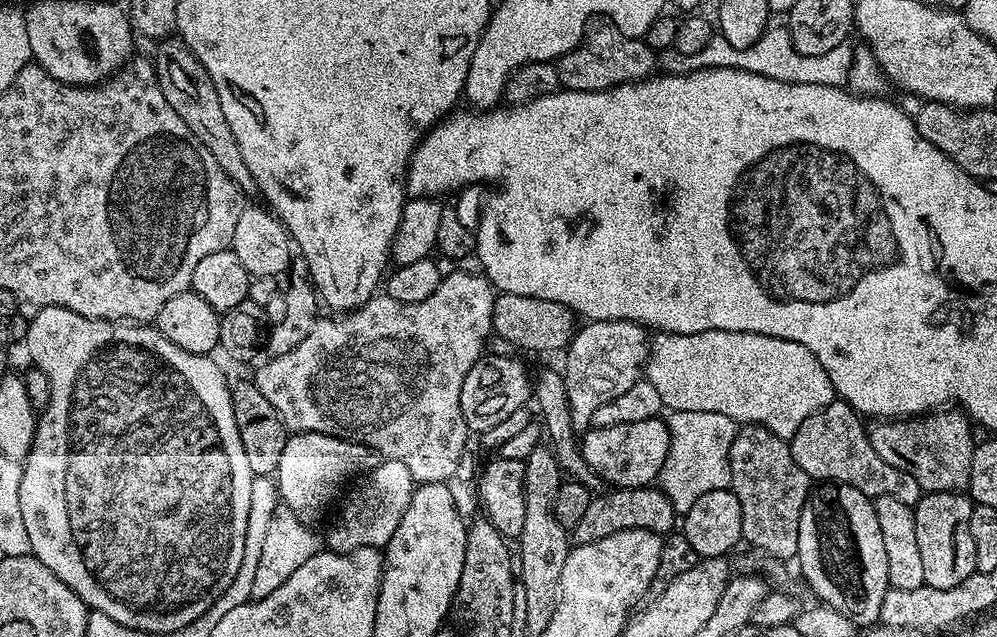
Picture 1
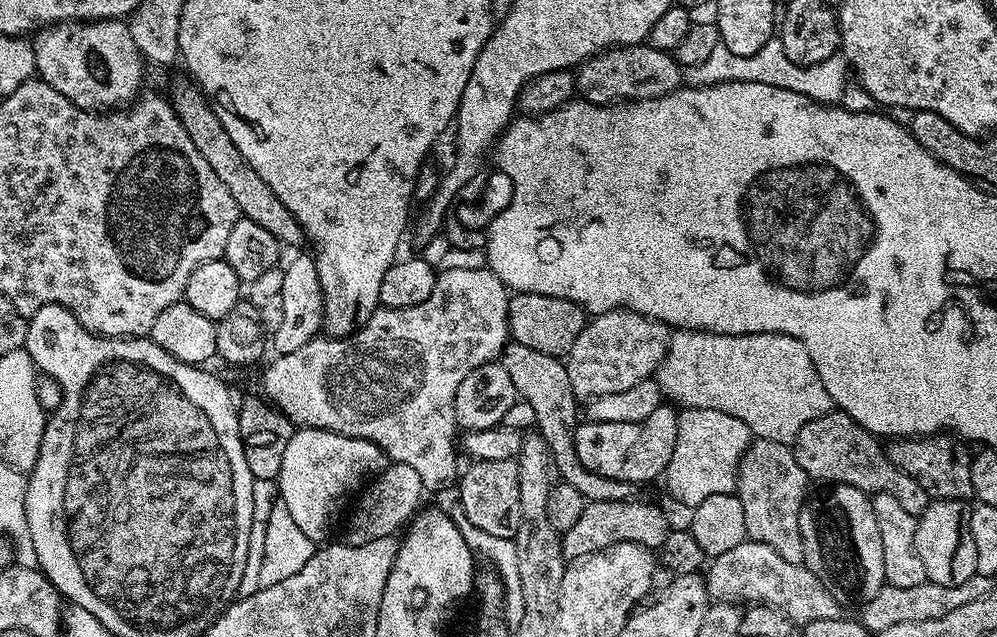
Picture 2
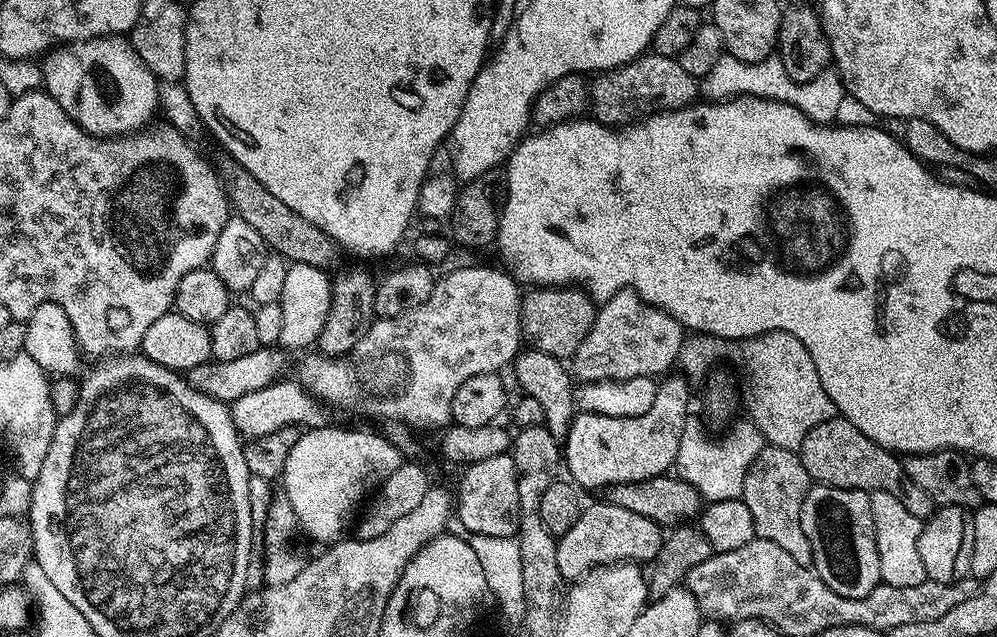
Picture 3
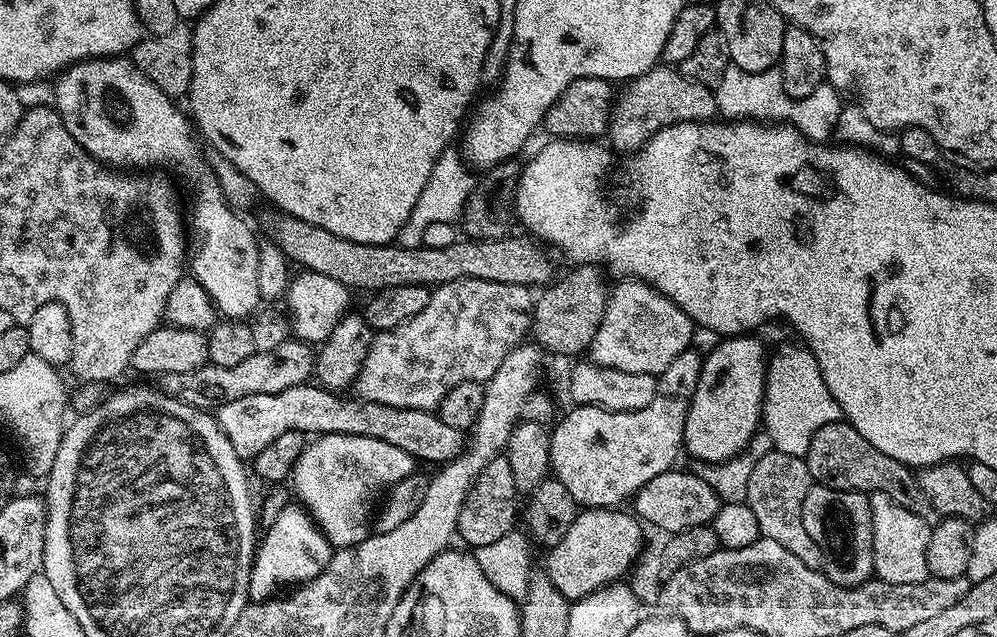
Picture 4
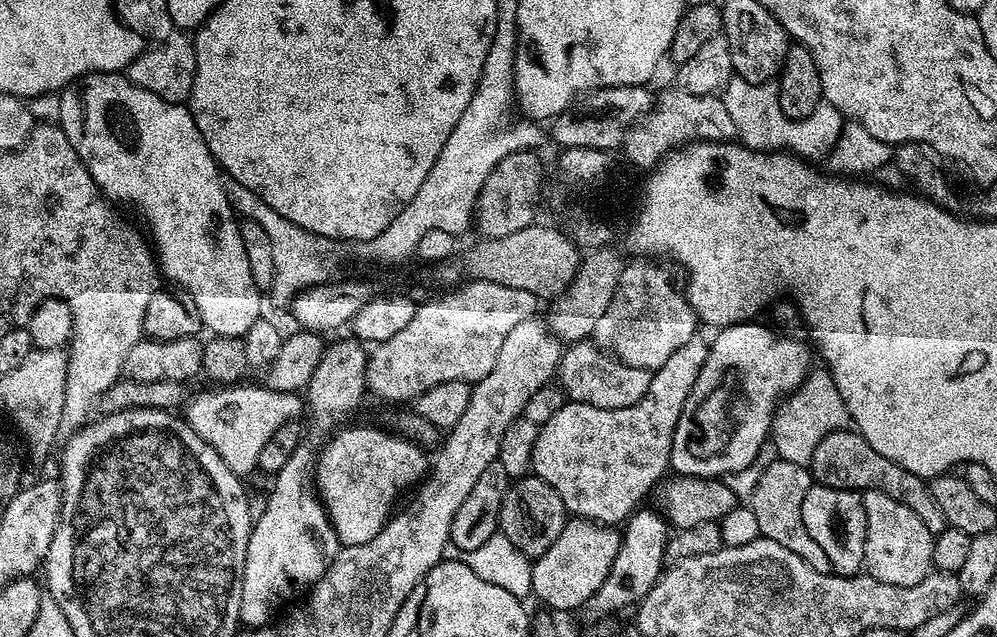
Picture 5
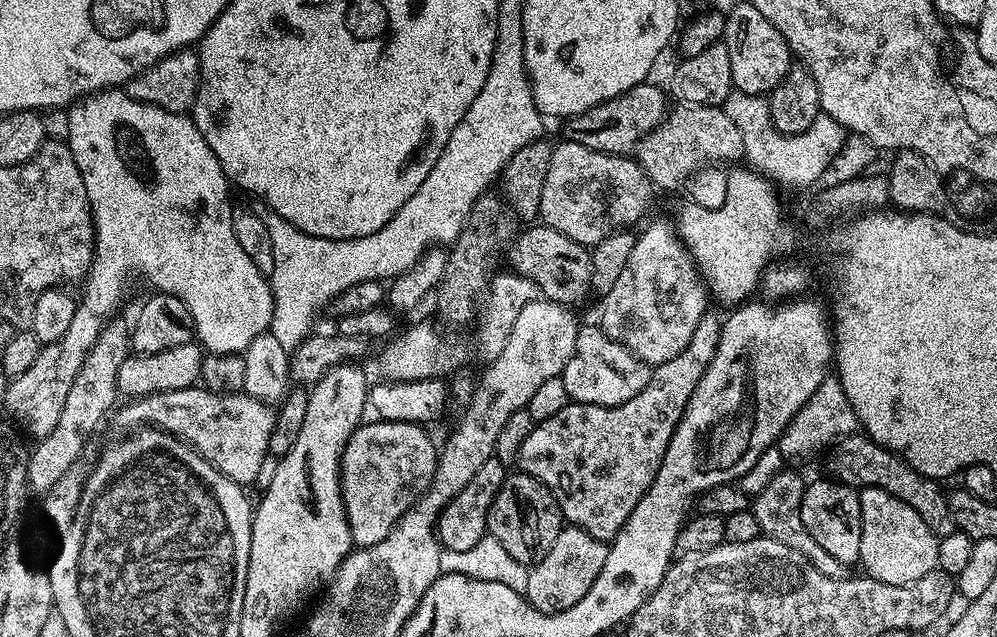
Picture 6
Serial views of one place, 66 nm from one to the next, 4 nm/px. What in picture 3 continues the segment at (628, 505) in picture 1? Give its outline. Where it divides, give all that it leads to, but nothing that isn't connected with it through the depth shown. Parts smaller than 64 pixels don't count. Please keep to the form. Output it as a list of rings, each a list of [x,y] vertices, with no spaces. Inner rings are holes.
[[[607,502],[592,504],[589,508],[587,505],[581,511],[578,522],[574,522],[574,526],[570,526],[570,530],[556,541],[558,570],[562,570],[565,582],[575,582],[593,568],[621,562],[651,562],[658,550],[662,550],[664,538],[661,525],[650,522],[650,518],[643,514],[633,514],[622,506]]]

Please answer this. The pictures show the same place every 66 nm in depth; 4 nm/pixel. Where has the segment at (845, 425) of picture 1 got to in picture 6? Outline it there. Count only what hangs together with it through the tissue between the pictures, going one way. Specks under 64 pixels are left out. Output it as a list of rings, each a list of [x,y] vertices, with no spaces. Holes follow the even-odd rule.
[[[857,434],[854,436],[847,436],[833,444],[828,456],[828,468],[831,479],[838,480],[842,484],[848,484],[851,488],[857,490],[861,488],[881,488],[886,490],[894,498],[898,498],[902,502],[906,502],[906,506],[910,506],[910,510],[914,510],[918,514],[918,518],[922,518],[922,522],[926,522],[926,526],[930,526],[930,530],[935,536],[949,536],[950,533],[957,531],[954,518],[950,514],[950,506],[948,505],[948,498],[943,488],[937,481],[932,480],[928,476],[923,476],[921,472],[915,472],[902,456],[884,448],[881,444],[876,444],[868,435]]]

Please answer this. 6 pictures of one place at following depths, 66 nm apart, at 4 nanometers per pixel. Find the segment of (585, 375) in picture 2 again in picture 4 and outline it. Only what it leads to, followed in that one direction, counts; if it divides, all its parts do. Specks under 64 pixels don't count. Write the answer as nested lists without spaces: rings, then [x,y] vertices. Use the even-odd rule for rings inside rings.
[[[624,278],[617,288],[608,293],[608,305],[602,314],[602,322],[598,326],[598,334],[594,334],[594,342],[590,349],[593,364],[610,366],[614,370],[626,370],[634,374],[650,374],[659,377],[661,372],[678,358],[678,354],[689,351],[694,325],[692,319],[685,314],[670,298],[666,298],[657,288],[651,288],[645,280]]]

